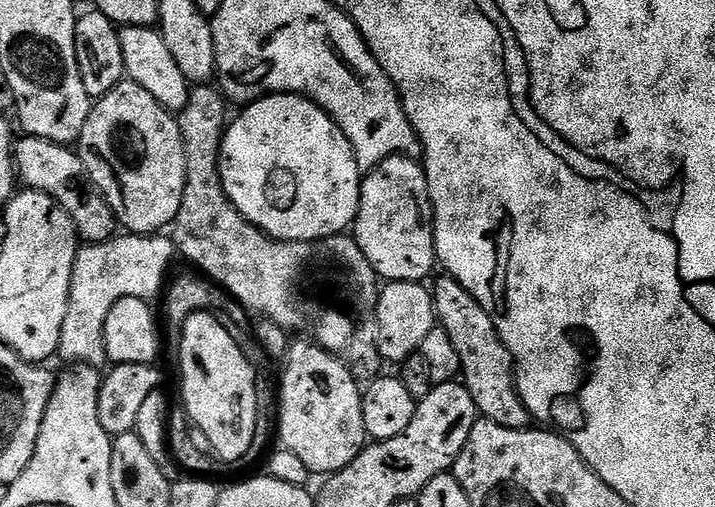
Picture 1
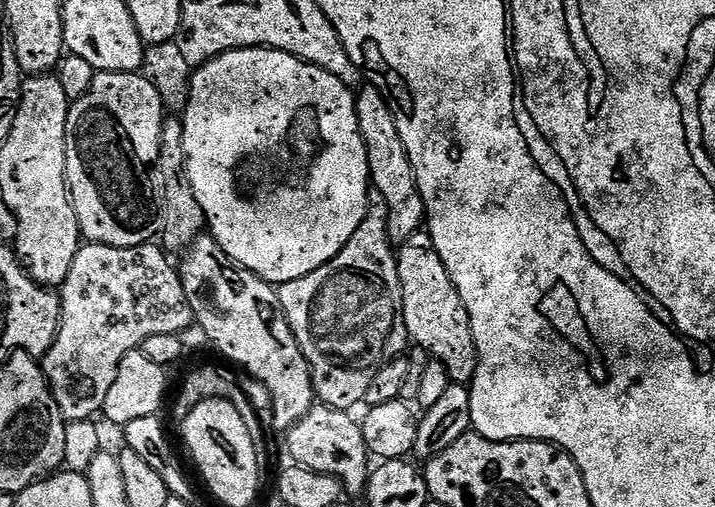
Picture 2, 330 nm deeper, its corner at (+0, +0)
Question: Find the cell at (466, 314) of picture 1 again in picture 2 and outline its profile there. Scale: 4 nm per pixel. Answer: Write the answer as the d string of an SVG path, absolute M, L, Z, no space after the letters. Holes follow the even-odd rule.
M421 230L399 245L396 265L409 341L416 344L417 349L427 352L433 360L444 360L444 351L451 344L471 345L472 327L468 311L442 258L438 258L438 250L434 250L432 235L427 230Z

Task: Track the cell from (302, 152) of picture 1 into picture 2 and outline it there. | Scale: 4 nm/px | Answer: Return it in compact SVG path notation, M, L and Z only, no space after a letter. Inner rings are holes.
M235 48L232 52L215 56L213 60L201 64L193 71L188 105L182 110L182 119L186 174L190 178L194 198L198 198L198 206L202 206L207 231L235 264L250 270L260 280L279 286L286 282L294 282L298 278L306 278L306 274L314 274L314 270L326 266L326 262L333 260L344 249L346 242L354 238L354 230L362 226L368 209L370 187L366 146L358 126L353 89L334 78L334 74L277 48Z

